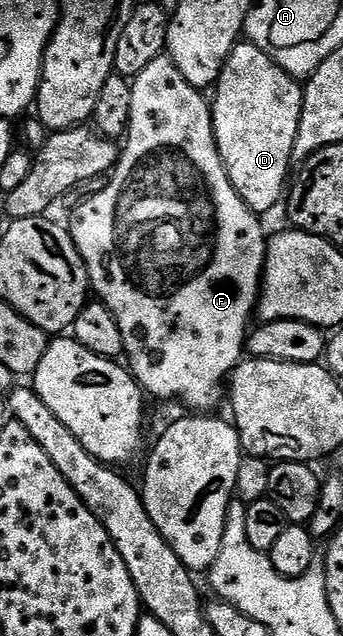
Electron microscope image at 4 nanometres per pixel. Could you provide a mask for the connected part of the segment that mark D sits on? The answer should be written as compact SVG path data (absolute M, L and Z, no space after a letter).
M249 42L235 44L216 85L218 93L212 96L212 115L214 118L214 137L224 170L240 198L253 212L265 214L278 203L283 203L288 192L288 181L292 176L290 164L294 160L294 143L300 126L302 113L303 85L289 76L264 50Z

